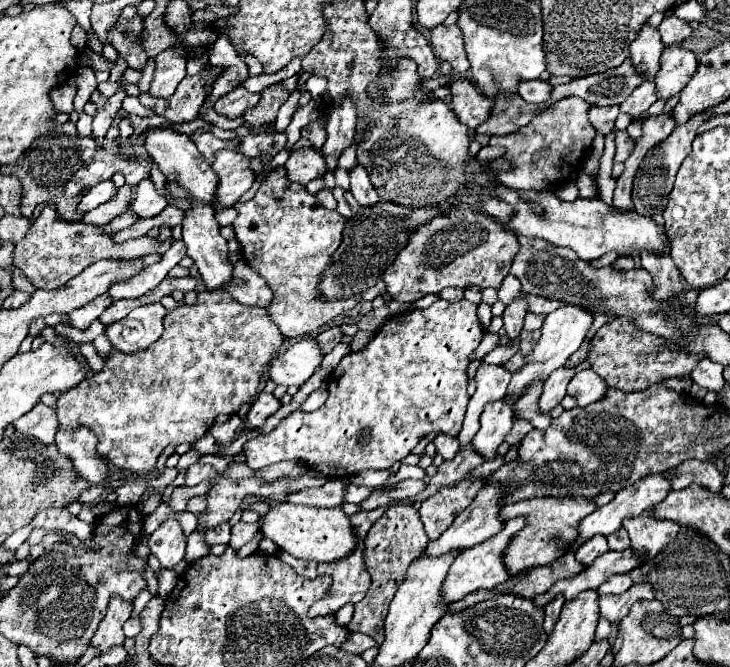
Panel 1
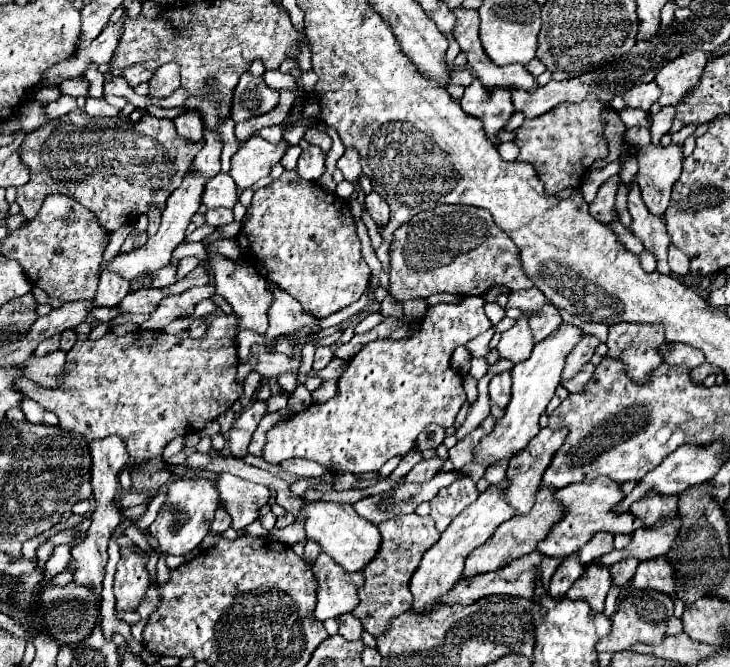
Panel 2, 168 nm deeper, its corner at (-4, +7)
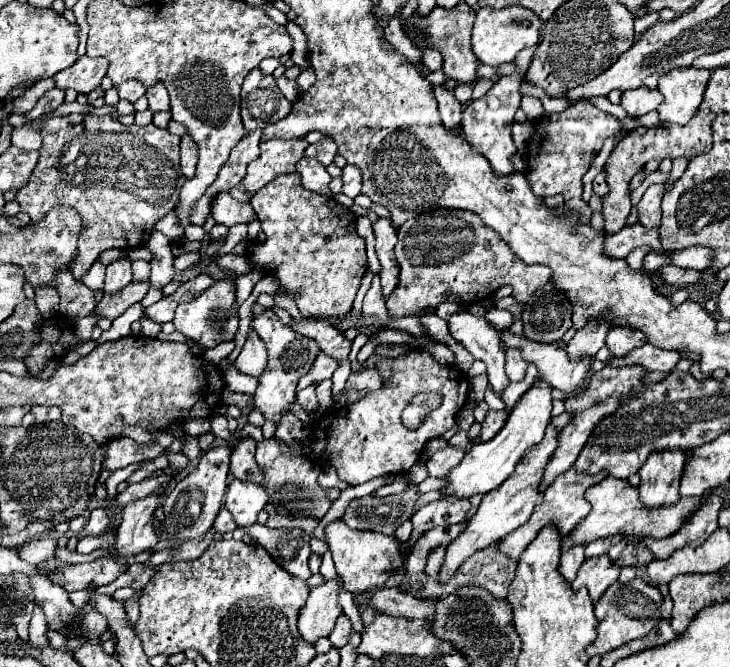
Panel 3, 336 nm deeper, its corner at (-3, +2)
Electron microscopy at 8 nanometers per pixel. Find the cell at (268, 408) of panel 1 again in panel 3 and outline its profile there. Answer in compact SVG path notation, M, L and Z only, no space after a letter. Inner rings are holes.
M242 437L232 449L230 473L236 479L264 485L264 473L254 459L254 451L256 451L256 441L252 437Z

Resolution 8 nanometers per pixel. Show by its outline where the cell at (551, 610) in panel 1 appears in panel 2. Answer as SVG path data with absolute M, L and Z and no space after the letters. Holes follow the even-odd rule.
M579 552L567 556L559 568L555 570L553 578L551 578L551 586L549 586L549 594L553 598L563 598L565 592L569 590L569 586L583 574L583 566L579 562Z

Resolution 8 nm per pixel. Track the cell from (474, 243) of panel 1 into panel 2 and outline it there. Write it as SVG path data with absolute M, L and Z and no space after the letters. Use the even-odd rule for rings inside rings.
M437 206L433 210L421 212L403 224L391 242L391 284L389 294L397 302L407 302L413 298L429 298L437 292L449 292L457 296L483 296L493 286L507 286L509 290L531 288L533 280L527 278L519 260L519 248L491 222L487 210L475 206Z

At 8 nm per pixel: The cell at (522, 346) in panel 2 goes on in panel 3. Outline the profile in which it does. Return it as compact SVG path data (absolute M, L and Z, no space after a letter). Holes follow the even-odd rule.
M518 349L506 351L506 373L508 373L510 381L522 381L526 375L526 367L528 367L528 363L522 359Z

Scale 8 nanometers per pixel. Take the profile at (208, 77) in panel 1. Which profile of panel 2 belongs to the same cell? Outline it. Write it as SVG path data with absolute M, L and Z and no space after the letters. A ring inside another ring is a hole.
M191 112L181 114L179 118L175 118L175 128L181 138L193 144L203 140L203 120L199 118L199 114L191 114Z

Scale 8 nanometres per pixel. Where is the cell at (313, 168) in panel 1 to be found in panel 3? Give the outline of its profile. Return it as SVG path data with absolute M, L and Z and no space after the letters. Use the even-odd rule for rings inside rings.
M304 157L304 159L300 159L300 161L296 163L296 171L300 173L302 185L304 185L308 191L314 191L314 193L332 197L332 191L330 191L330 181L332 181L332 177L328 175L328 171L326 171L326 167L324 167L322 163L318 163L316 159Z

